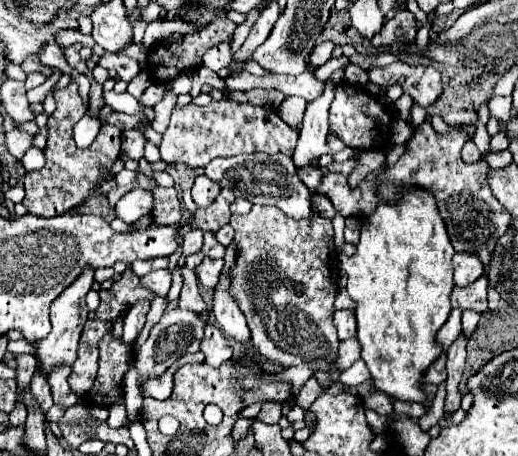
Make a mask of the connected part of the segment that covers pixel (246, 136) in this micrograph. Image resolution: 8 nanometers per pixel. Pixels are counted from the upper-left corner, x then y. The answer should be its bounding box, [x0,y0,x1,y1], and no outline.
[160,99,298,169]

